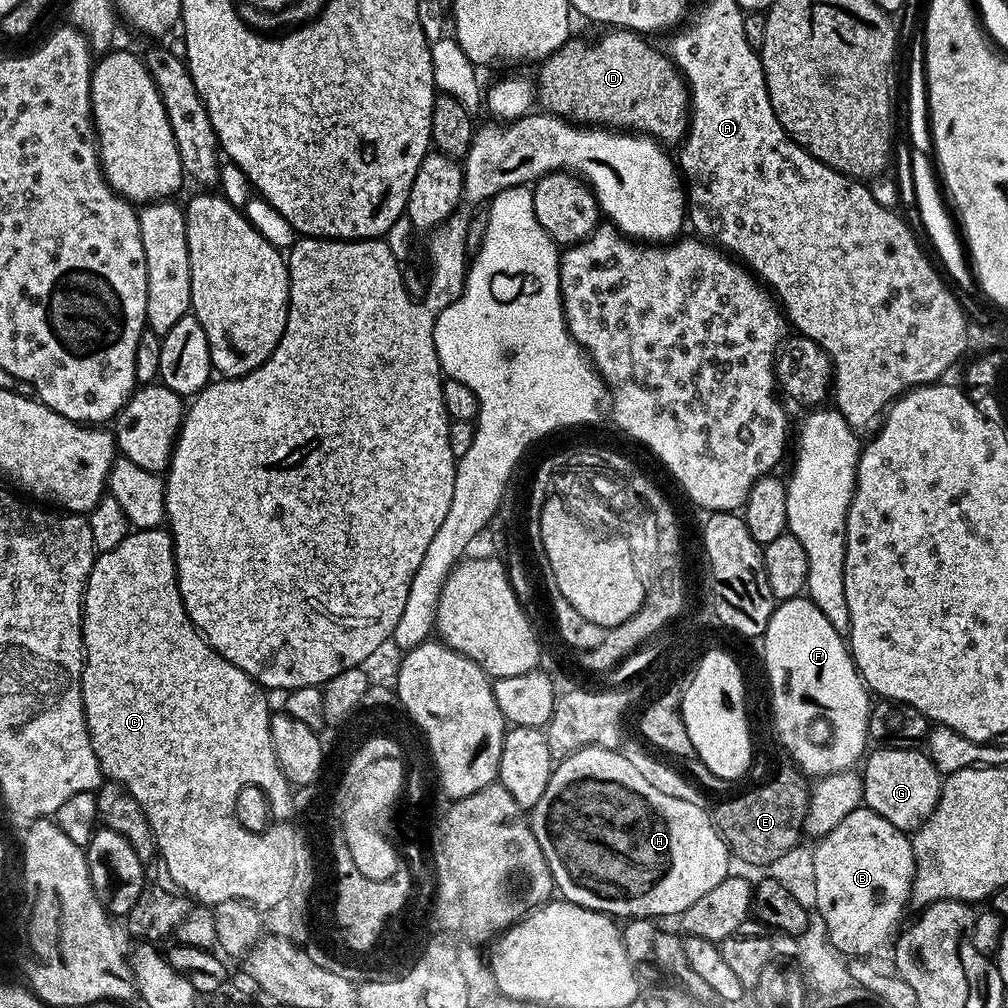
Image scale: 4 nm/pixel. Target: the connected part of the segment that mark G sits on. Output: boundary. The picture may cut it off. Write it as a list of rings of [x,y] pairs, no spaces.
[[[885,748],[869,751],[863,761],[864,803],[874,814],[886,818],[890,826],[911,834],[934,814],[940,797],[942,773],[934,766],[927,751],[920,748]]]

